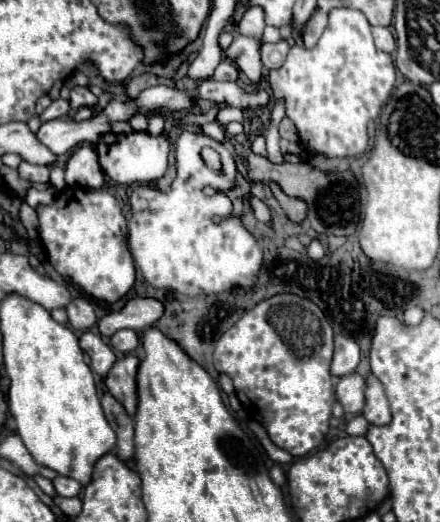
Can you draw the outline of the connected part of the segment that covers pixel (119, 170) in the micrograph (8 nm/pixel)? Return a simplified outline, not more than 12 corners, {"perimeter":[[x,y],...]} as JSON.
{"perimeter":[[107,134],[103,172],[119,182],[155,182],[167,170],[169,138]]}

